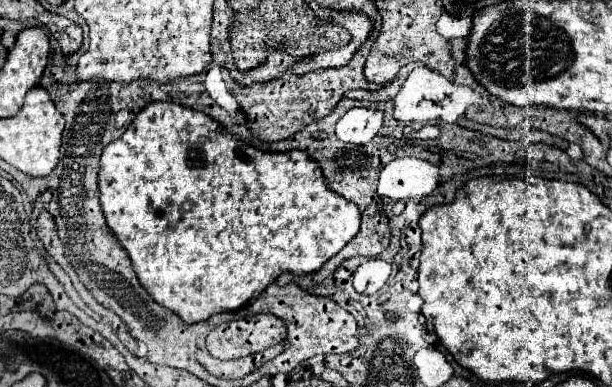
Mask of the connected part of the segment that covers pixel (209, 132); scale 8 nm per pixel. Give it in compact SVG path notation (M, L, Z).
M157 101L145 105L137 117L131 121L127 131L113 143L109 143L103 149L101 163L99 163L99 191L101 191L101 207L107 219L109 229L121 243L121 247L127 251L133 271L137 273L139 283L147 289L147 293L163 307L177 313L185 323L197 323L207 321L211 315L235 311L261 295L269 283L273 283L281 273L293 271L295 275L307 275L317 269L325 261L329 261L333 255L337 255L357 233L361 225L361 213L355 203L345 201L335 191L331 191L325 185L321 167L305 153L305 151L287 151L287 153L271 153L271 151L259 151L247 143L243 143L237 135L229 133L221 123L211 119L205 113L193 111L189 107L183 107L179 103L171 101Z

